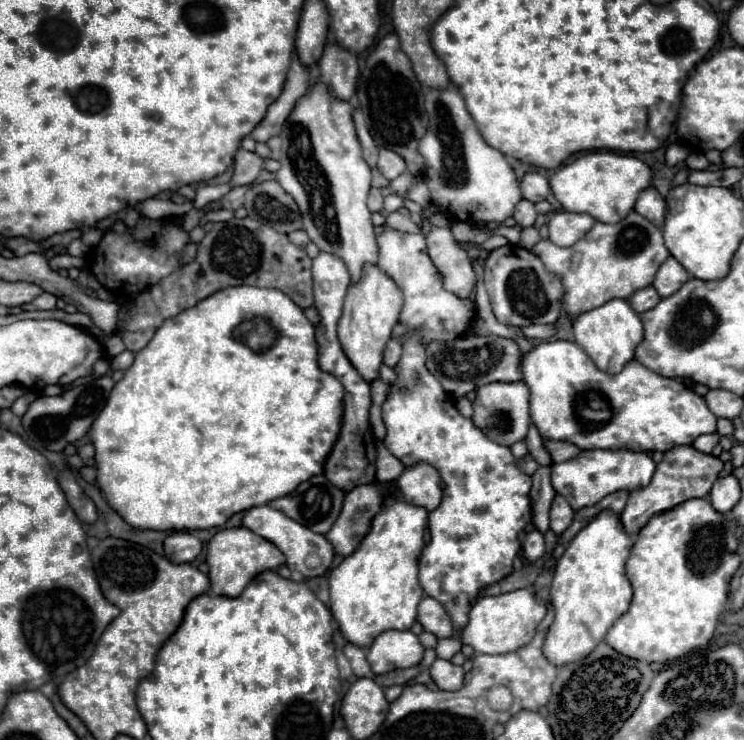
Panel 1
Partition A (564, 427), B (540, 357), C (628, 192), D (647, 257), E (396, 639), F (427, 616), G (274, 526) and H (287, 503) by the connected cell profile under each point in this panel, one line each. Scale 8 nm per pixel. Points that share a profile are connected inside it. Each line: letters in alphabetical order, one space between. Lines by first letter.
A B
C
D
E
F
G
H

